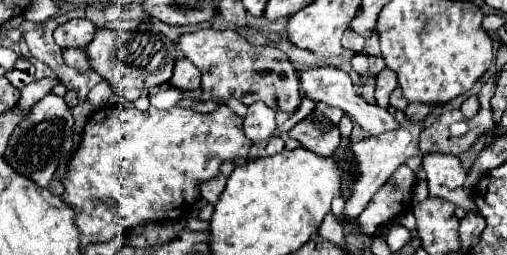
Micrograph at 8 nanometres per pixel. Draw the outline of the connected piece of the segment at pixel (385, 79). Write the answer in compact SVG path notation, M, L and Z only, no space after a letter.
M385 67L381 73L375 75L375 79L377 79L375 101L377 101L377 105L387 107L389 105L389 95L397 87L397 77L395 77L395 73L389 67Z

